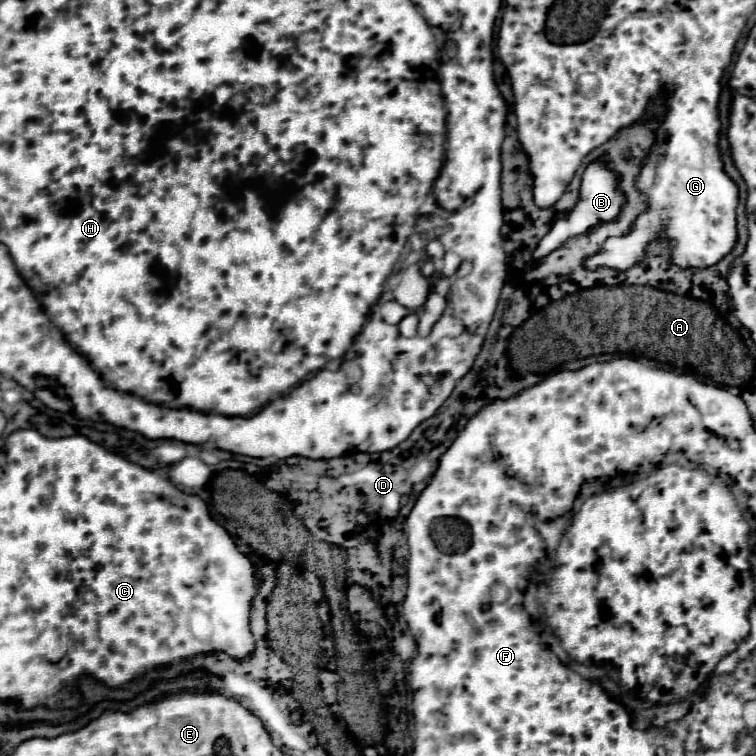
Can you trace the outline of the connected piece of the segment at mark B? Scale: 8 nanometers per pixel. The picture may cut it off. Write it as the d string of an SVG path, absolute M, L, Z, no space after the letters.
M603 155L595 161L591 161L583 173L581 179L581 187L579 187L579 199L575 203L575 207L571 211L567 211L561 219L557 219L553 223L553 227L547 231L547 235L537 243L535 251L533 251L533 267L539 265L541 259L545 259L547 255L551 255L553 251L557 251L559 247L563 247L563 243L567 243L573 237L585 235L589 231L593 231L599 223L613 223L619 221L623 207L627 203L625 193L619 189L621 183L621 175L609 167L609 157Z

